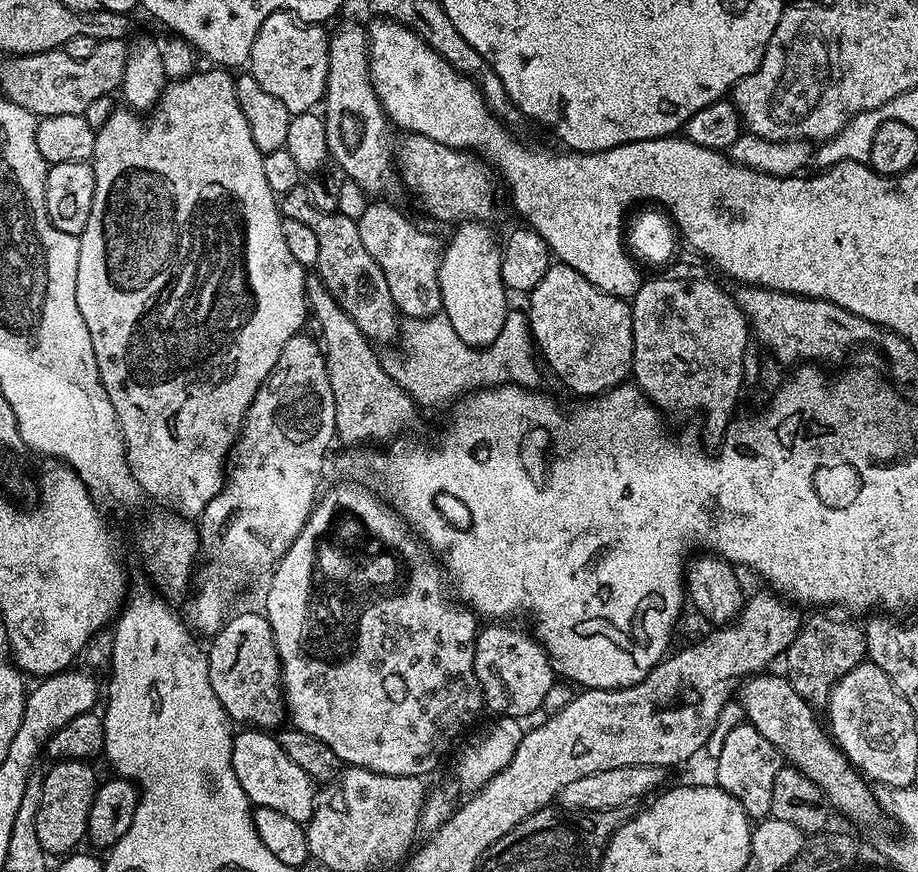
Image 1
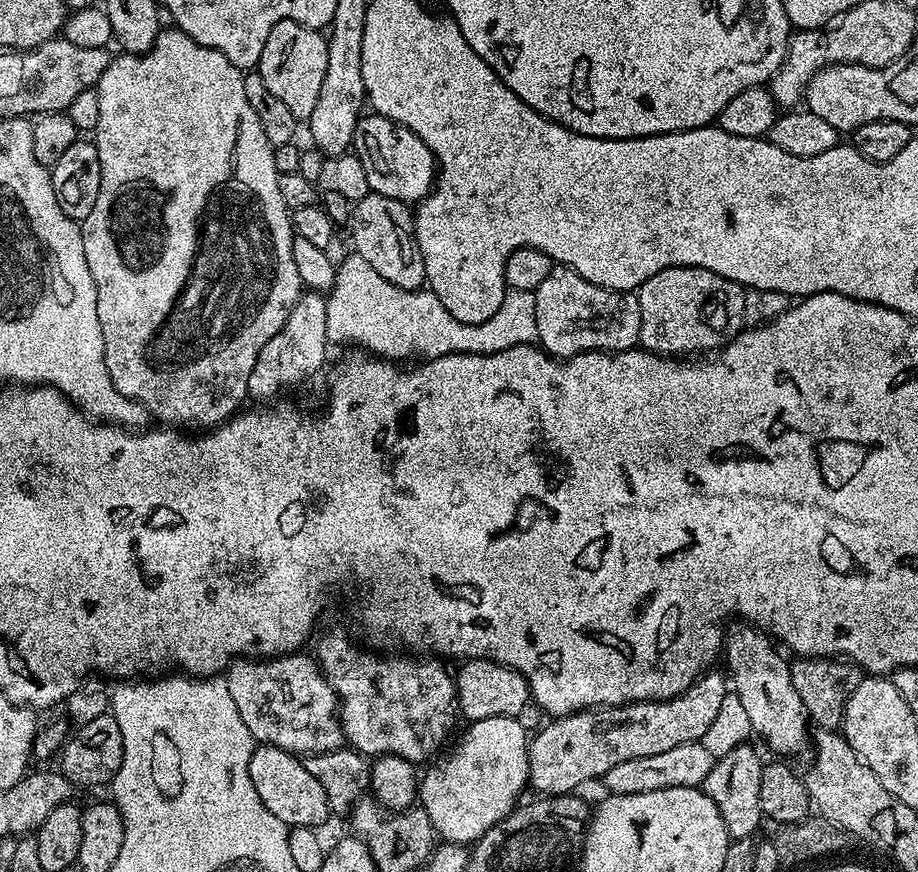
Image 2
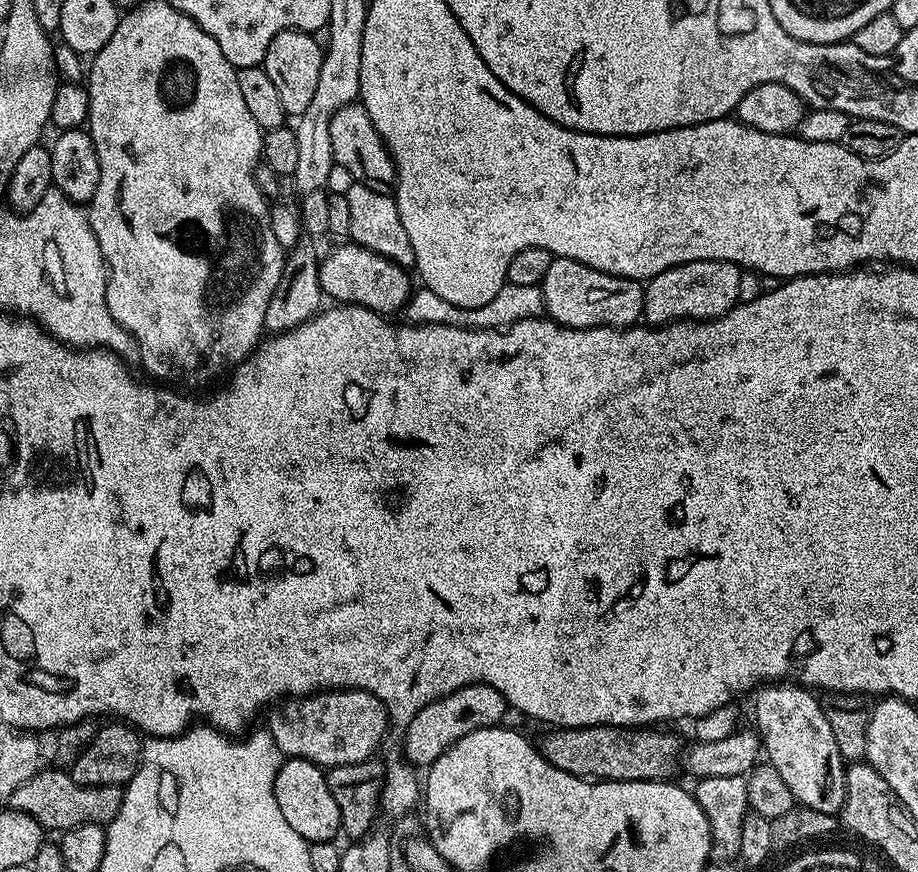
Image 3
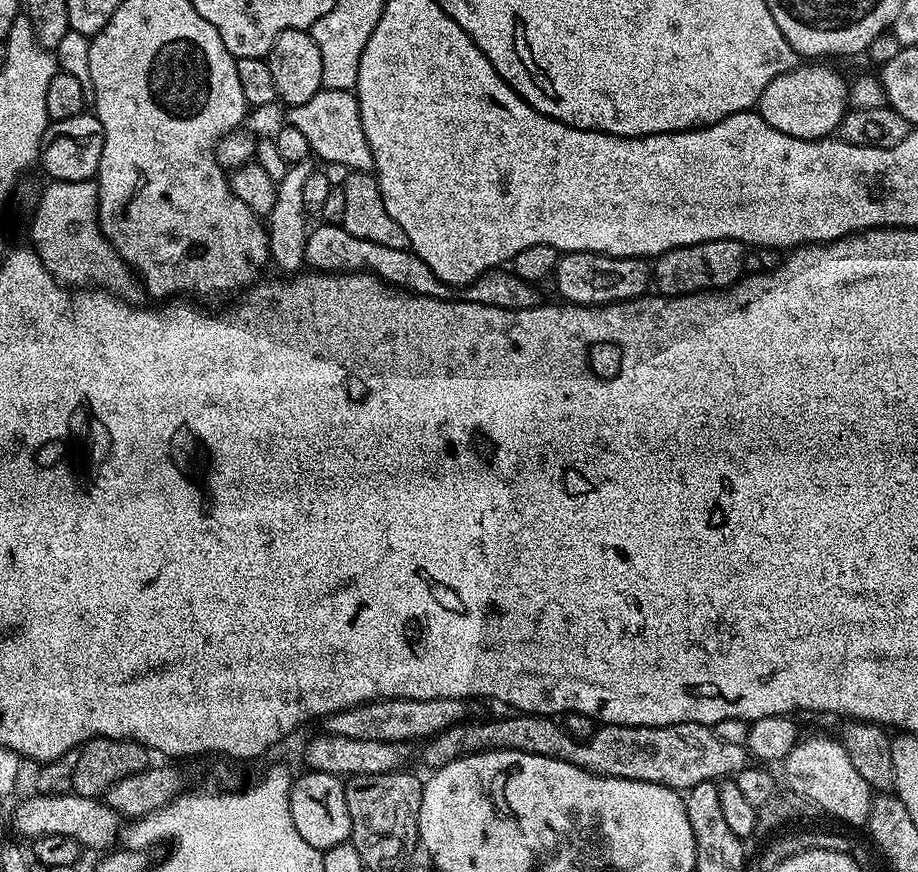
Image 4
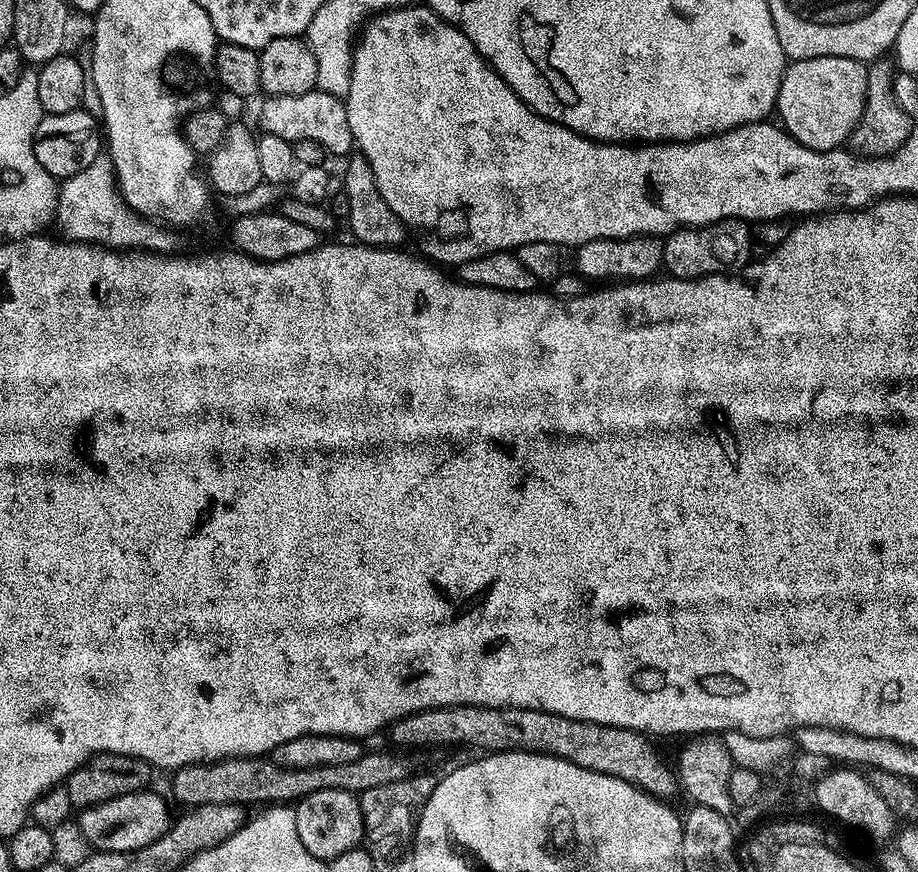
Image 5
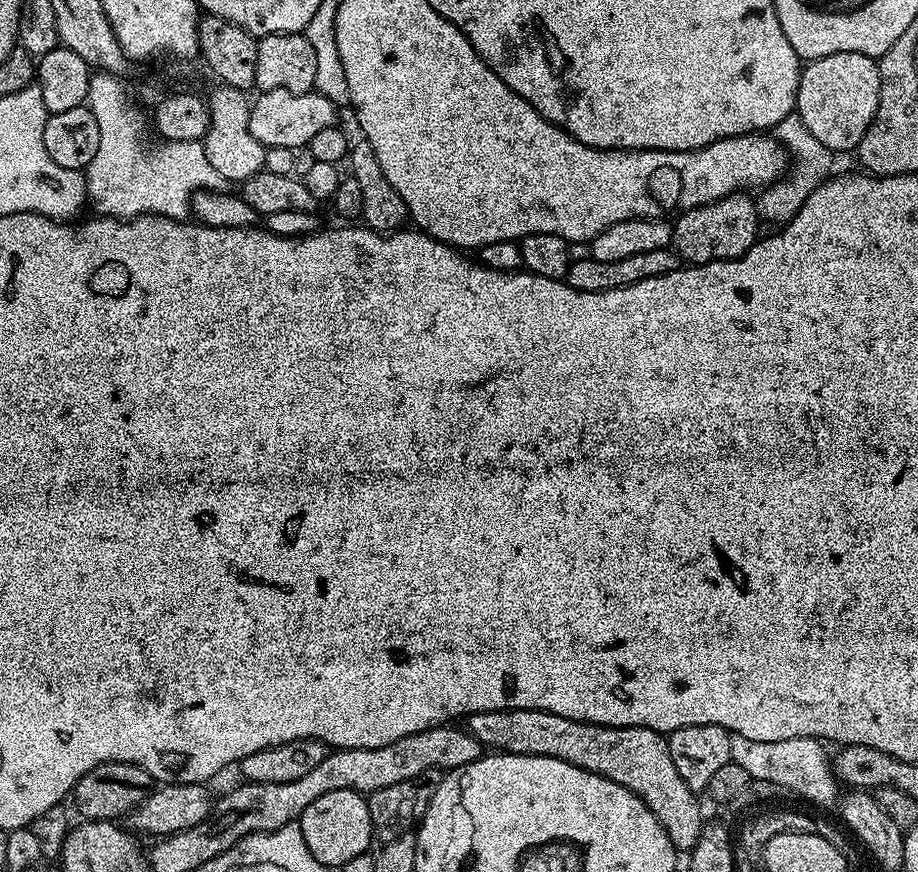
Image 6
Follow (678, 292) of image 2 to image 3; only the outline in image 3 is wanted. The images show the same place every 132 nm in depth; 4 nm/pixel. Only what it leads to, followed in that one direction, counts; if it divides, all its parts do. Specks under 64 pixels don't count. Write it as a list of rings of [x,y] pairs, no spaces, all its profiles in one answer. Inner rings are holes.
[[[699,260],[662,270],[644,284],[643,319],[659,326],[673,322],[714,322],[737,307],[742,270],[725,260]]]

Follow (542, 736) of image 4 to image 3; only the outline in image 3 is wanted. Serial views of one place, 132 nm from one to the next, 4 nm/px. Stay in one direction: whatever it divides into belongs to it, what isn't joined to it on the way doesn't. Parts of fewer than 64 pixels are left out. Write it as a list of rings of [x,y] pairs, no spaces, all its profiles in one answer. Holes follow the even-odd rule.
[[[598,724],[595,726],[589,726],[586,728],[565,728],[563,726],[553,727],[545,734],[541,740],[538,740],[538,747],[540,749],[541,756],[546,758],[546,762],[553,764],[558,770],[566,770],[572,776],[583,776],[585,778],[591,778],[593,781],[599,782],[601,780],[662,780],[667,781],[669,778],[678,772],[678,765],[682,760],[682,747],[680,748],[680,740],[676,736],[671,736],[668,732],[656,732],[660,730],[637,730],[632,726],[609,726],[607,724]]]

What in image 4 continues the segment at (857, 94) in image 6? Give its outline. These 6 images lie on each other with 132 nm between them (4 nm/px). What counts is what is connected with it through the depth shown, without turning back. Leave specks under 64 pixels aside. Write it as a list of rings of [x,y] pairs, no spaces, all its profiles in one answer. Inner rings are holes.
[[[804,62],[788,72],[778,74],[766,90],[762,90],[758,111],[767,124],[782,134],[803,140],[822,140],[839,129],[845,112],[849,111],[849,81],[844,81],[824,62]]]

